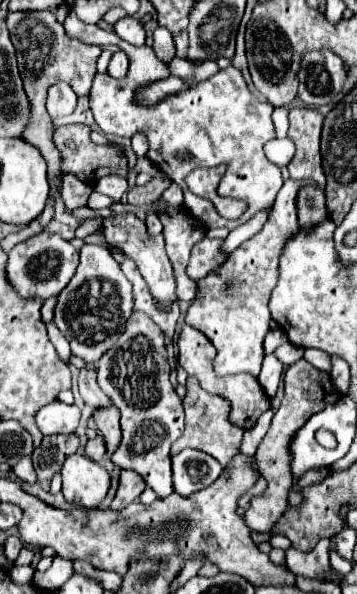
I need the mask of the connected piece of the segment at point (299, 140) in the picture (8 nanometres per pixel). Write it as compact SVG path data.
M293 108L289 114L289 138L297 146L297 154L291 160L289 174L293 180L313 178L319 186L325 186L325 174L321 168L321 154L319 154L319 138L323 116L311 108Z

